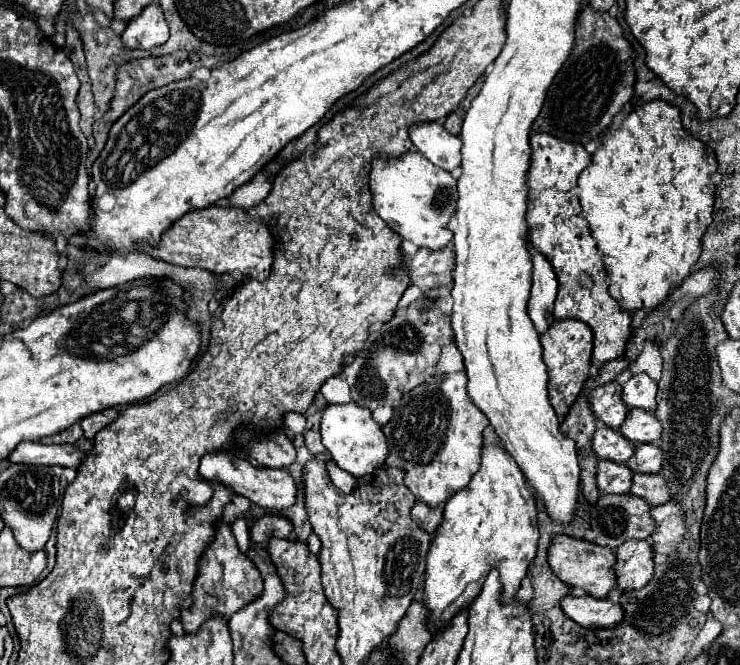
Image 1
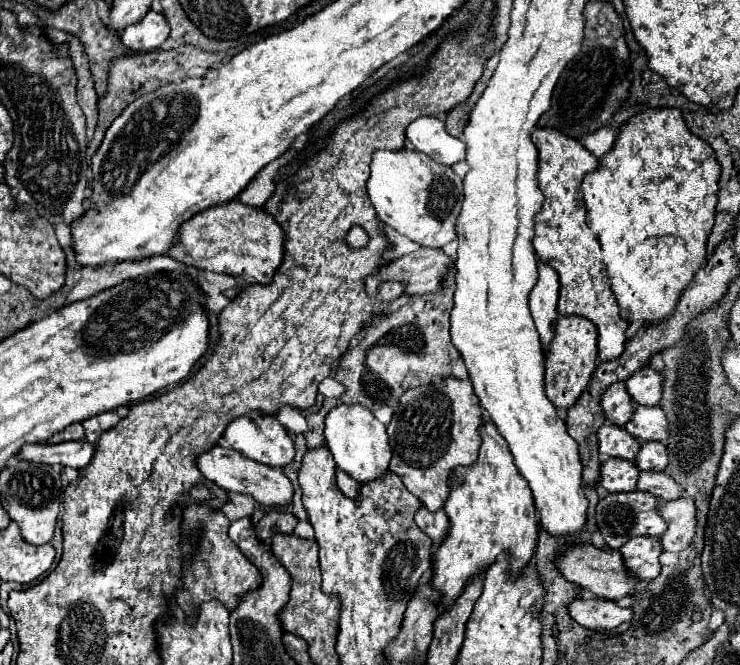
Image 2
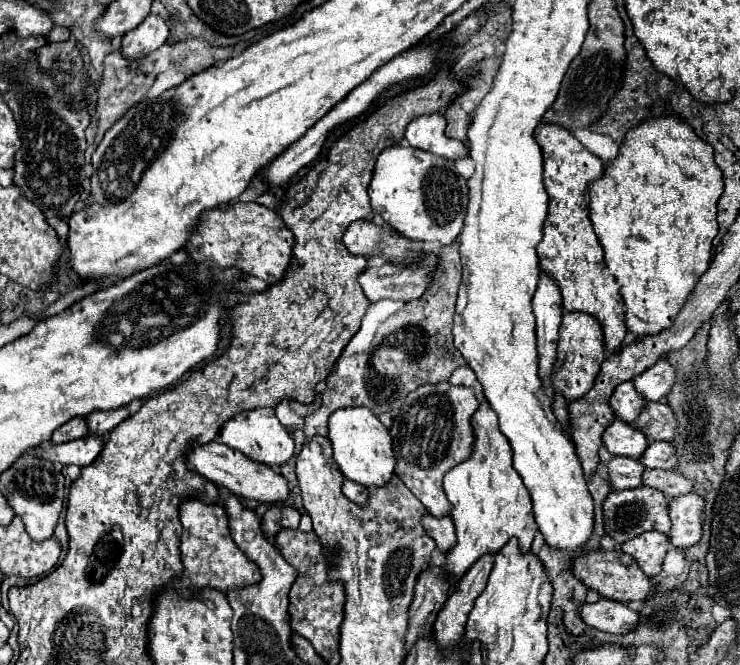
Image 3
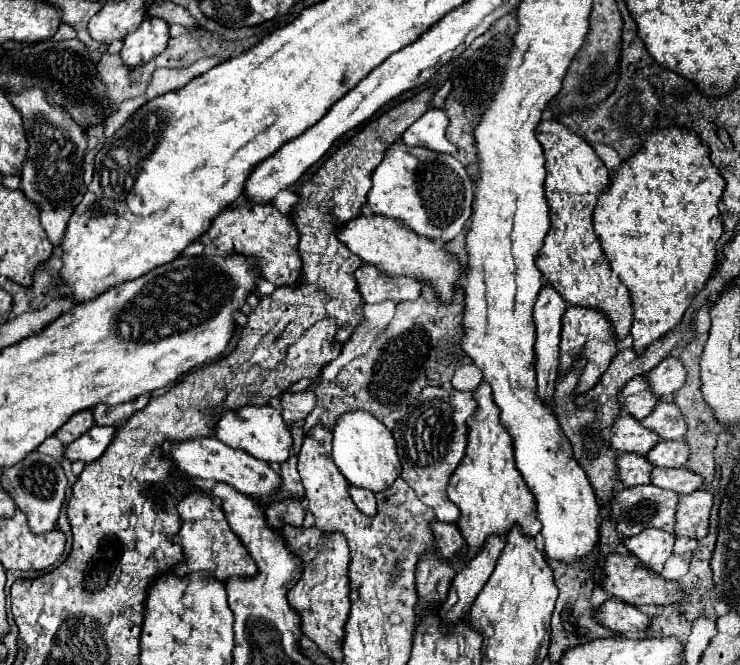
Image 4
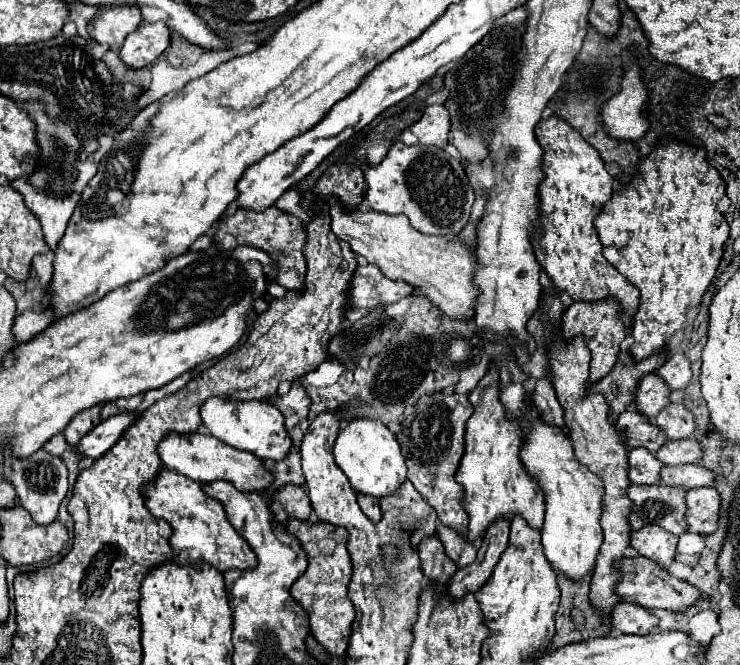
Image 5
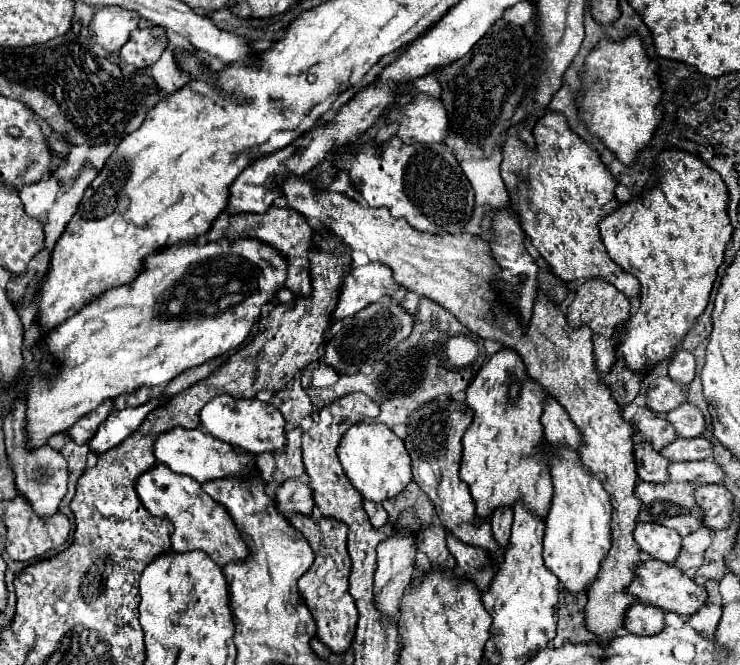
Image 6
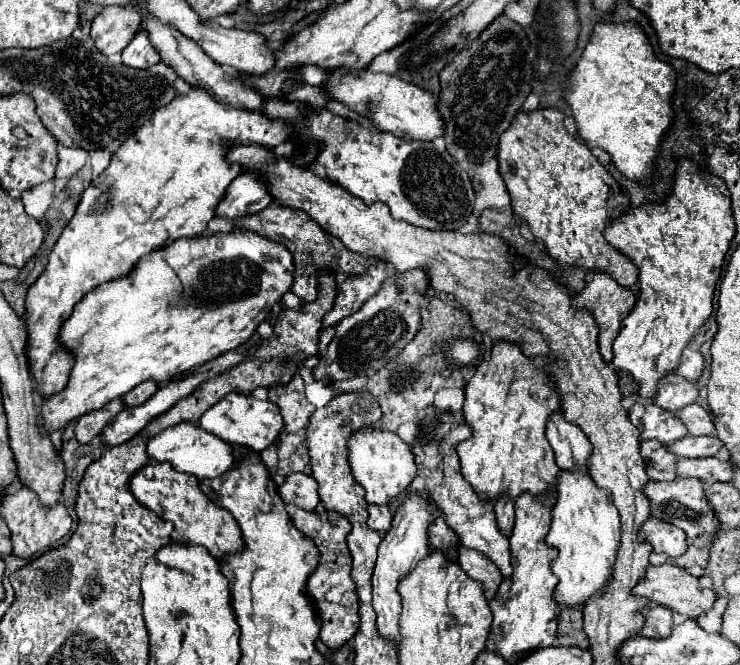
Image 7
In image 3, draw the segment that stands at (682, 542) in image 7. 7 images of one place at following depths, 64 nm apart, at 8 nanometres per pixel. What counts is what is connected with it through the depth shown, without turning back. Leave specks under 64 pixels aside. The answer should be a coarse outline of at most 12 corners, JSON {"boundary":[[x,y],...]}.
{"boundary":[[656,530],[624,542],[622,550],[650,578],[660,574],[668,536]]}

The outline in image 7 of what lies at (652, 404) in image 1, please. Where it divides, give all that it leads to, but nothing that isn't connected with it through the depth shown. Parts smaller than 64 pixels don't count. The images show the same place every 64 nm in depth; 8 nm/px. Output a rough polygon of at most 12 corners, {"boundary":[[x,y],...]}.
{"boundary":[[684,350],[676,372],[686,380],[698,380],[706,362],[702,352]]}

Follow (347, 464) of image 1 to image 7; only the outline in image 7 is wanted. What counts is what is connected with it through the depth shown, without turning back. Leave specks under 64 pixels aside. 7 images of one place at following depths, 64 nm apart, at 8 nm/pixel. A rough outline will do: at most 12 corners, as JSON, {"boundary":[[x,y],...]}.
{"boundary":[[360,430],[350,464],[366,490],[368,528],[388,532],[416,476],[410,446],[394,432]]}

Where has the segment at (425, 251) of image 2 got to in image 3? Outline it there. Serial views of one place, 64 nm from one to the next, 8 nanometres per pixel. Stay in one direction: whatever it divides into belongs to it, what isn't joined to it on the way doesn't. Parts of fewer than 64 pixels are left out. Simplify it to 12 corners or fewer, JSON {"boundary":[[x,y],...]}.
{"boundary":[[426,254],[414,266],[372,266],[358,282],[370,302],[410,302],[424,294],[438,264]]}

